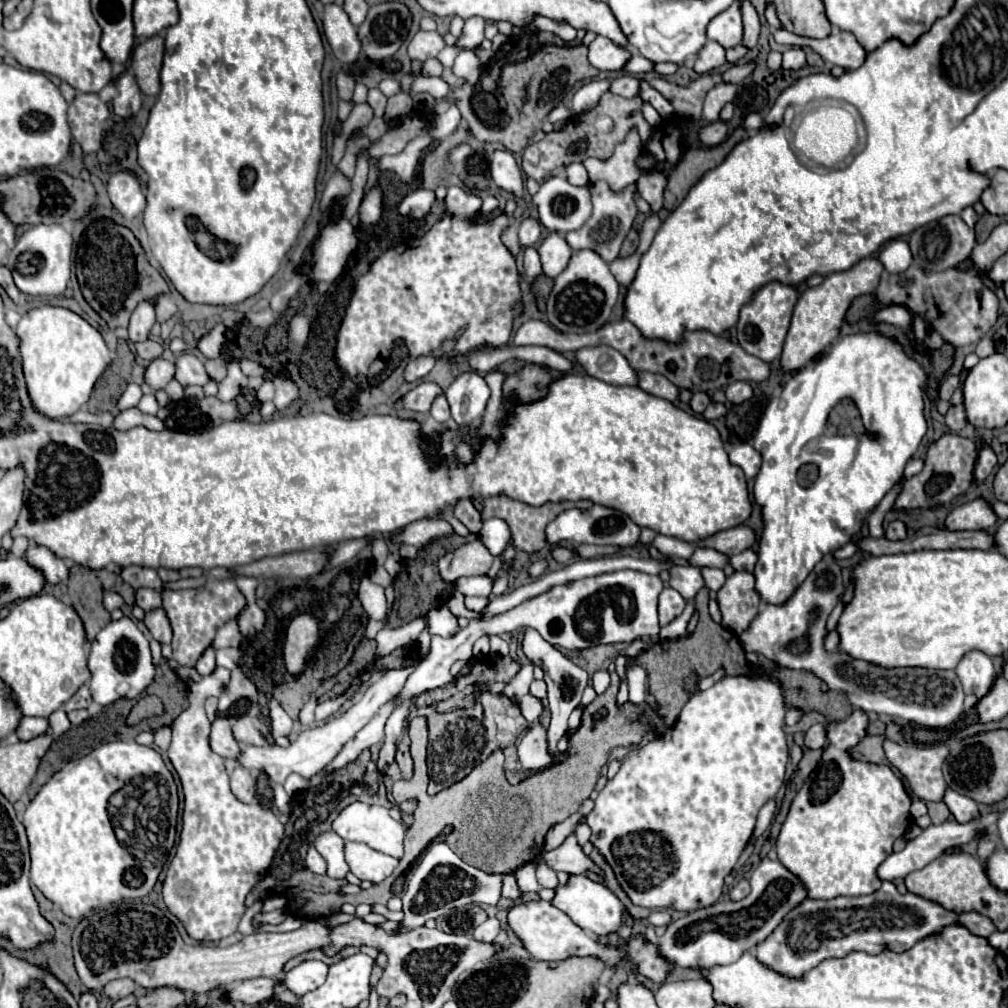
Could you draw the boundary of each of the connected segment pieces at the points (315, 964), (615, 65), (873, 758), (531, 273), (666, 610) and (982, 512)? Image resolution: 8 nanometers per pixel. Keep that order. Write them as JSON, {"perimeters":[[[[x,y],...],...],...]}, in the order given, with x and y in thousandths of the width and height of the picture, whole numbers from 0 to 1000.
{"perimeters":[[[[301,953],[289,963],[281,963],[277,975],[281,981],[287,981],[293,987],[303,987],[305,983],[320,977],[324,969],[324,957],[320,953]]],[[[592,35],[584,45],[584,61],[594,70],[616,70],[620,61],[626,57],[626,51],[610,45],[606,39]]],[[[860,729],[848,743],[844,743],[846,751],[848,753],[854,753],[854,755],[864,755],[864,757],[876,757],[876,759],[882,759],[878,747],[876,747],[876,735],[880,731],[878,729]]],[[[523,245],[519,249],[519,265],[521,265],[521,273],[525,279],[537,273],[537,259],[535,259],[535,251],[531,245]]],[[[666,582],[658,584],[654,590],[654,618],[662,620],[666,618],[680,602],[680,594]]],[[[965,495],[949,505],[945,505],[938,515],[939,527],[967,527],[967,525],[985,525],[989,513],[983,507],[979,495]]]]}

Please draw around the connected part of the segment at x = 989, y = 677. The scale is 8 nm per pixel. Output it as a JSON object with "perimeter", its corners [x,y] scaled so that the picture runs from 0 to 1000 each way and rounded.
{"perimeter":[[[961,646],[947,662],[947,668],[955,678],[957,689],[967,689],[969,693],[977,691],[987,676],[985,656],[973,646]]]}

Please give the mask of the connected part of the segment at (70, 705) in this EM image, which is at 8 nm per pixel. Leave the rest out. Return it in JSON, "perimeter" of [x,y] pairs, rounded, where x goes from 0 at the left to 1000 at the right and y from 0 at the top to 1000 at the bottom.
{"perimeter":[[[82,680],[78,682],[78,686],[63,699],[64,705],[72,705],[72,703],[86,703],[90,697],[90,688],[88,688],[88,682]]]}

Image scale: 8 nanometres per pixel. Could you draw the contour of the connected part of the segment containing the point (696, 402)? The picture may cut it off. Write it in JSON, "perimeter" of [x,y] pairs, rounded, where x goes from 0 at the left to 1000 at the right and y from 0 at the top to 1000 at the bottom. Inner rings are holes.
{"perimeter":[[[688,390],[686,398],[684,398],[684,402],[686,402],[686,406],[688,406],[689,410],[697,410],[703,400],[705,400],[705,394],[703,394],[701,390]]]}

